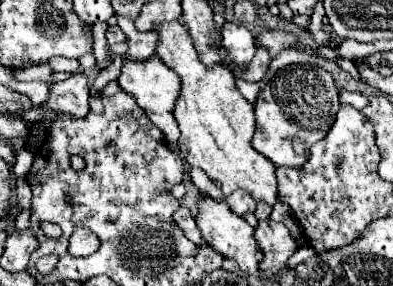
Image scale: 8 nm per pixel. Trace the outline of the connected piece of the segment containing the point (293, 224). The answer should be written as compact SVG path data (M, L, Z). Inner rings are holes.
M277 201L277 203L273 205L271 219L273 219L273 221L281 221L283 225L287 225L289 231L291 231L291 235L295 235L297 241L303 241L303 233L301 233L301 229L299 229L297 221L291 217L291 209L289 209L289 205L283 205L281 201Z

